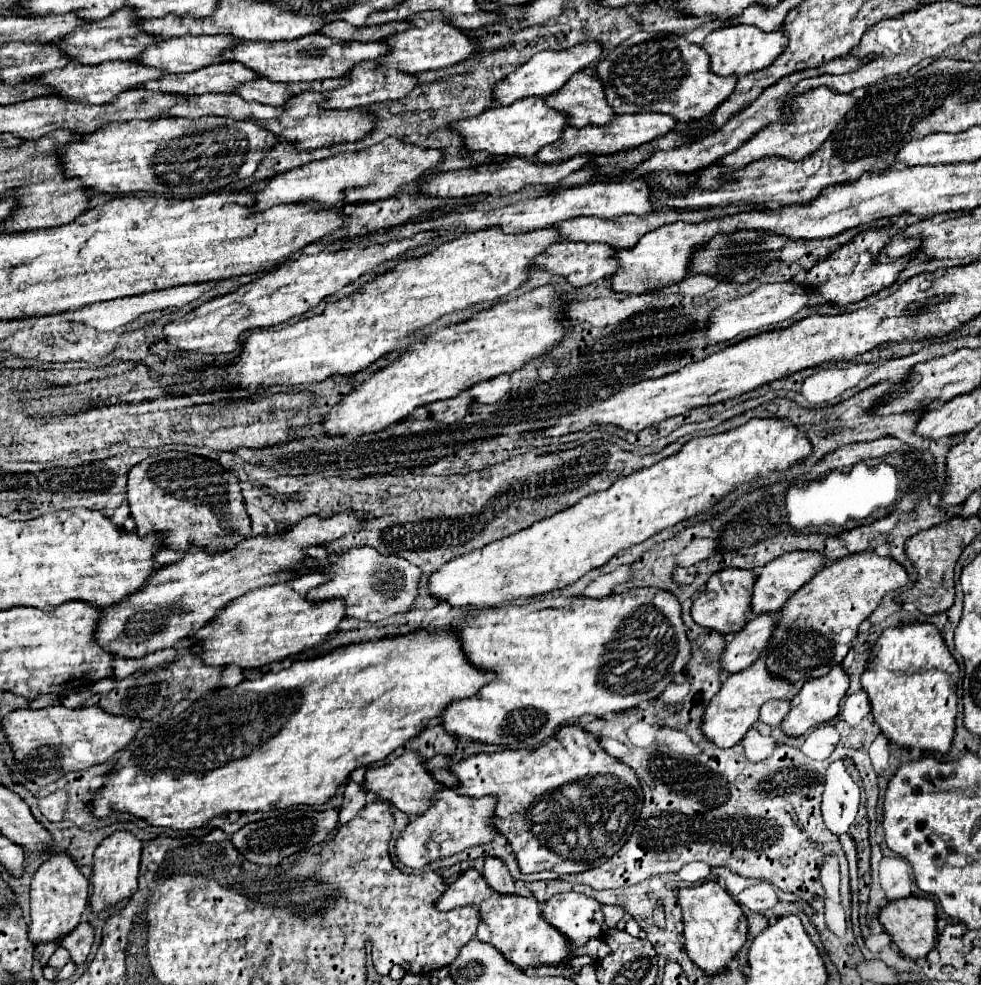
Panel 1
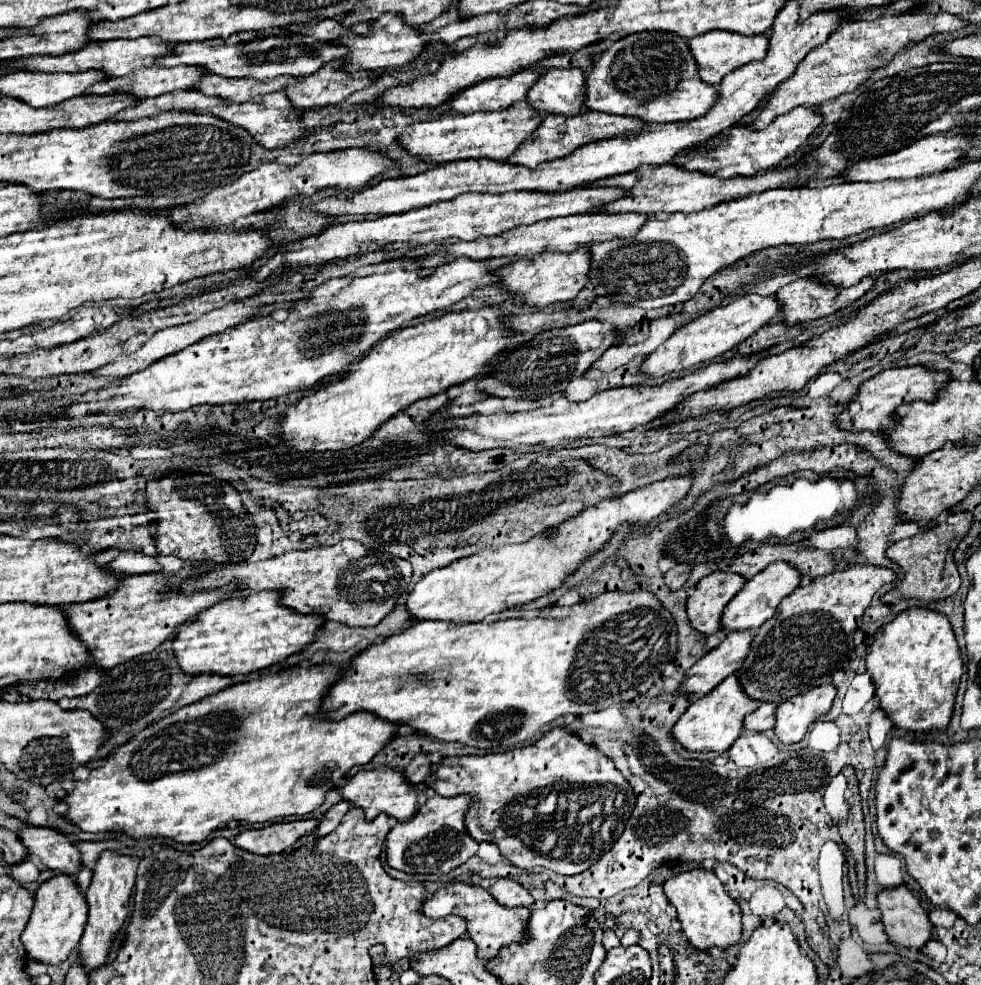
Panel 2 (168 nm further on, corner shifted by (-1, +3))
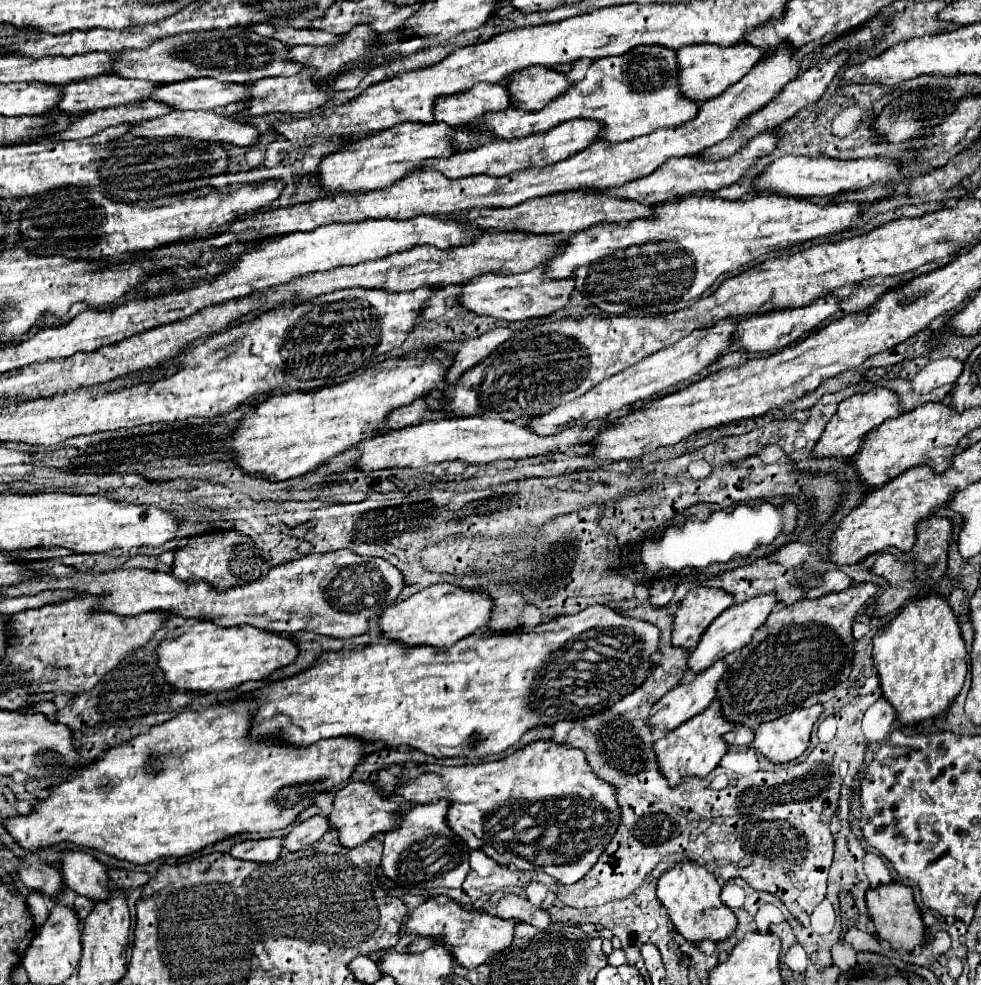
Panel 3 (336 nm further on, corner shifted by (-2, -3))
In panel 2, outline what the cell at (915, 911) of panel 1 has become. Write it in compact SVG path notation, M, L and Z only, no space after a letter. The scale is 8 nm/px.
M905 885L883 889L877 899L889 939L907 949L923 949L933 935L933 925L919 899Z

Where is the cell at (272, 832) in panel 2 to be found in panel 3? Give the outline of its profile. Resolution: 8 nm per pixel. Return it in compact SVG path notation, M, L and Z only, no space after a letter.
M266 837L266 839L248 839L240 841L230 849L230 855L234 859L244 859L244 861L276 861L280 851L282 851L282 837Z

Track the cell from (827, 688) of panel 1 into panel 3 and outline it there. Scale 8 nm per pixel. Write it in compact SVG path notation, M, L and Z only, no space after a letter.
M814 705L796 709L772 723L758 725L754 729L754 741L748 747L762 753L772 763L794 761L806 751L812 727L820 713L822 705Z

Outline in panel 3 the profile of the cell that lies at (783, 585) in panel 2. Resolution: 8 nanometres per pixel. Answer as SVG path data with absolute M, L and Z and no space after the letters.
M760 595L760 597L754 597L742 605L736 605L736 607L730 607L726 609L724 613L720 613L712 625L704 631L704 635L700 637L700 643L696 649L690 651L690 657L686 661L686 667L688 671L692 673L700 673L704 669L708 669L710 665L714 665L716 661L724 659L726 655L742 649L744 645L748 645L748 641L752 639L752 633L766 621L766 617L770 615L770 611L778 605L778 599L776 595Z

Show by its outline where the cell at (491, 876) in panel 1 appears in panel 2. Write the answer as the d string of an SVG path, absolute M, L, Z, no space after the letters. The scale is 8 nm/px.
M501 877L493 883L491 895L505 907L519 907L519 905L529 907L533 903L533 897L529 895L529 891L517 881L507 879L507 877Z

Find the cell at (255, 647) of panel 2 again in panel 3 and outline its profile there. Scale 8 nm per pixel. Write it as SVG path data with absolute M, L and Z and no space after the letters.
M186 621L182 627L168 631L156 647L158 667L164 673L164 679L174 689L178 689L178 691L204 691L204 693L234 689L246 681L260 681L266 675L274 673L276 669L290 665L296 659L296 655L298 655L298 649L286 635L266 633L266 631L256 629L252 625L220 629L220 627L212 625L210 621Z

